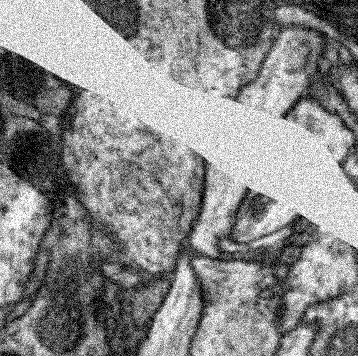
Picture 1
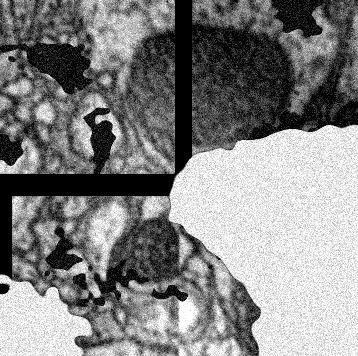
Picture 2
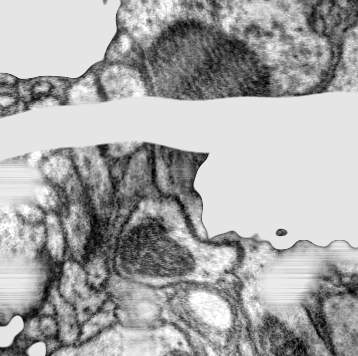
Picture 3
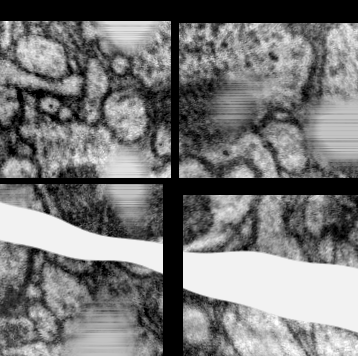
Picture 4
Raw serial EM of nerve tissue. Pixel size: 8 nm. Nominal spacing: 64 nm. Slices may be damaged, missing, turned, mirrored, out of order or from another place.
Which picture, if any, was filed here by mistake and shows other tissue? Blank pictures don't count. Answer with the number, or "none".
1

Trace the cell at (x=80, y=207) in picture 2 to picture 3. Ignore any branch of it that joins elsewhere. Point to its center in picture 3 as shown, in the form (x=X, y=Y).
(x=46, y=197)

